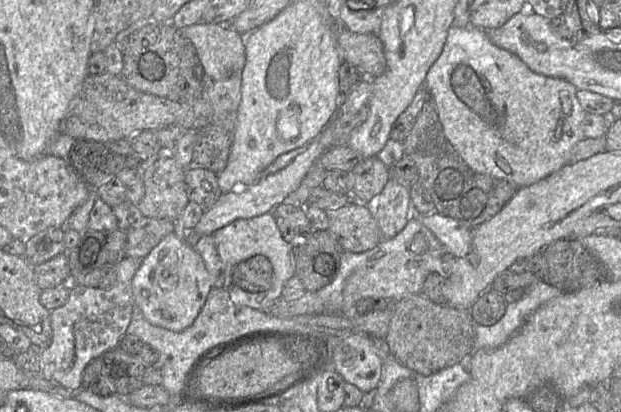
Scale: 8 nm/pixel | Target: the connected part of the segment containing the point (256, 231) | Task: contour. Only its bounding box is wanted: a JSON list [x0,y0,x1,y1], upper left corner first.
[213,212,295,311]

